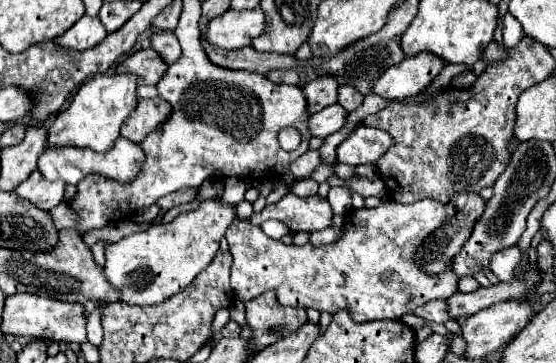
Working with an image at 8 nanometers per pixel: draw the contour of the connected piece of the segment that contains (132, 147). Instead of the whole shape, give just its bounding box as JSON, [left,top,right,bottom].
[39,137,145,185]

